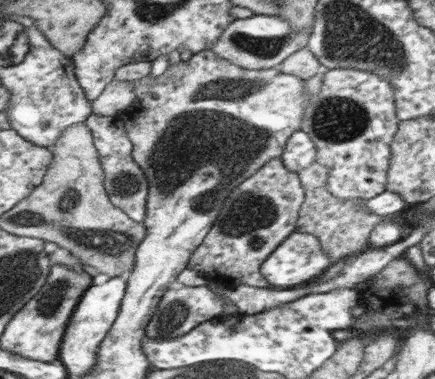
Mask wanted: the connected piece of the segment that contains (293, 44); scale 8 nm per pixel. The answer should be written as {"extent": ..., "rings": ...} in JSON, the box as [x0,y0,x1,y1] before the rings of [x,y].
{"extent":[213,16,311,70],"rings":[[[251,16],[243,20],[233,20],[233,24],[221,34],[217,44],[213,46],[213,54],[239,68],[271,70],[279,68],[281,62],[285,62],[285,58],[289,58],[291,54],[297,54],[297,50],[307,48],[309,36],[311,24],[307,24],[303,30],[295,30],[291,22],[283,16]]]}

